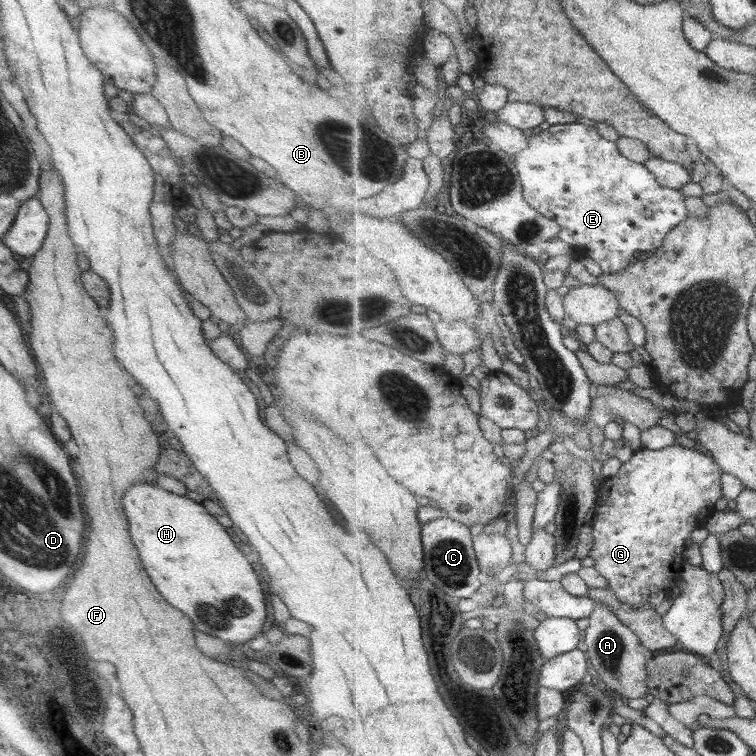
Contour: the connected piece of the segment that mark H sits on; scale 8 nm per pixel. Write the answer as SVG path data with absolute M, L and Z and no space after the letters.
M133 483L125 491L121 502L129 524L131 540L157 592L167 600L167 604L181 610L194 624L194 628L209 636L237 644L261 635L267 616L261 586L263 581L259 581L249 558L245 558L241 550L235 548L223 526L211 514L207 514L201 504L151 484L153 483Z

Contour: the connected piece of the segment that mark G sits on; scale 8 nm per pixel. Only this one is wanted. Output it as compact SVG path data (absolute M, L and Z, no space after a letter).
M673 444L659 451L641 448L633 453L617 475L606 478L607 482L601 486L595 522L591 525L594 541L588 555L594 560L593 566L609 581L607 590L615 592L622 602L635 607L649 603L653 593L671 593L671 589L682 579L686 563L683 554L691 540L691 533L705 526L707 518L715 512L715 502L723 498L722 472L719 464L704 449L691 450Z

